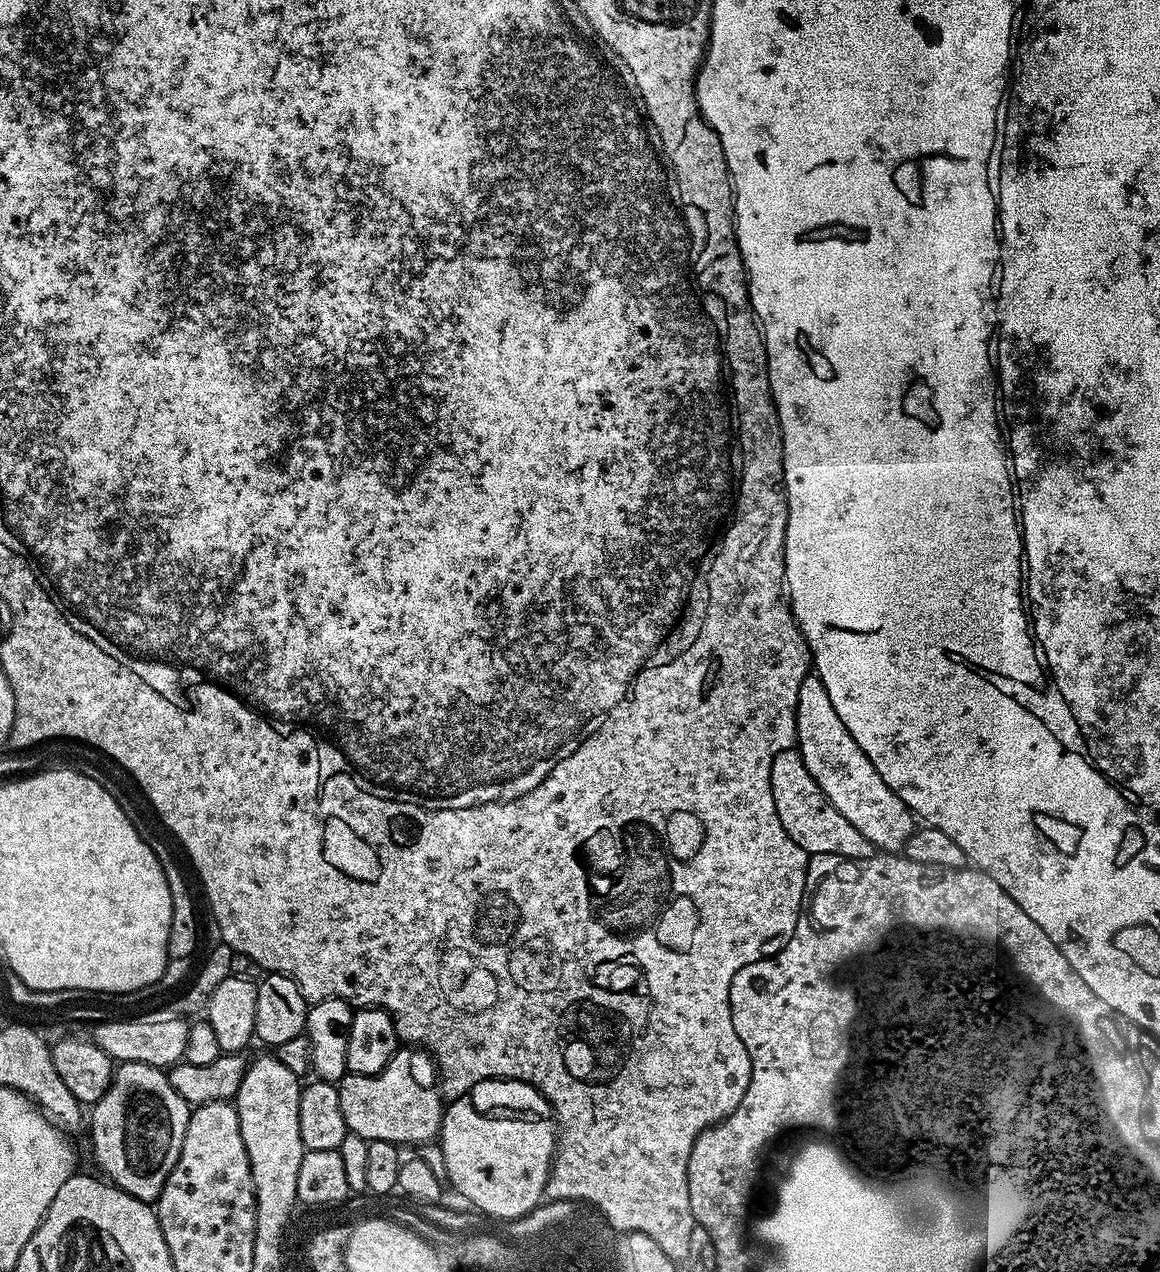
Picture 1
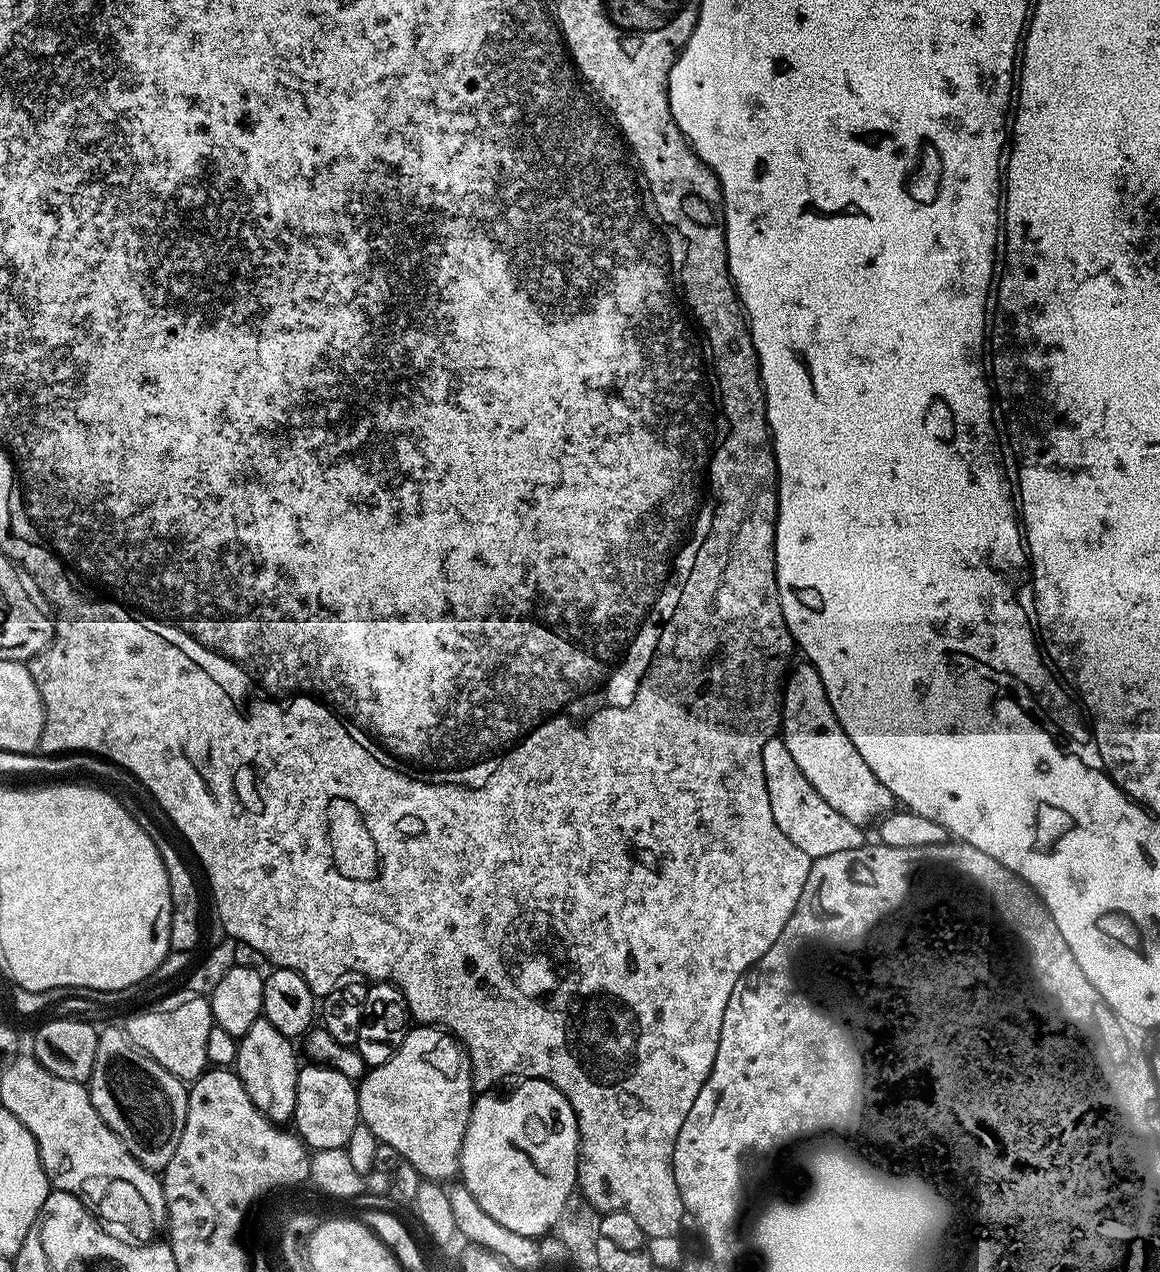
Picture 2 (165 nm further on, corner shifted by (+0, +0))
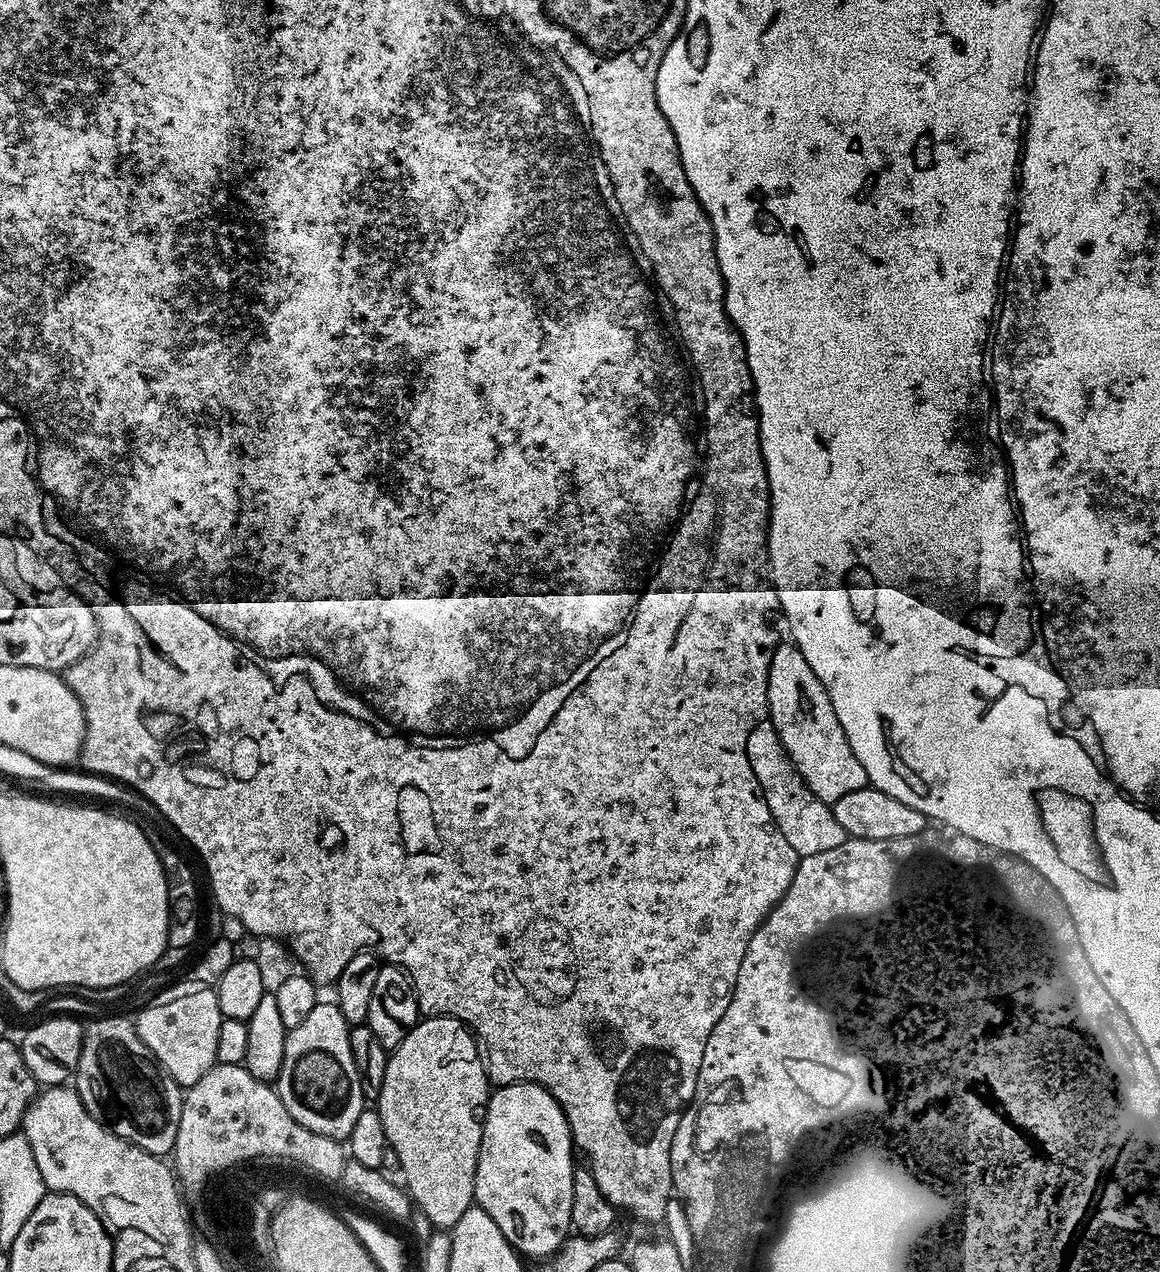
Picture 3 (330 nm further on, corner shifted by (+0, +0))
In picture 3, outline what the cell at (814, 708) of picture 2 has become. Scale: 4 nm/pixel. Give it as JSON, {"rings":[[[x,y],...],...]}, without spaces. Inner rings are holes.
{"rings":[[[791,642],[777,643],[776,653],[770,662],[768,675],[768,714],[772,725],[782,738],[782,746],[790,754],[798,774],[829,806],[854,790],[869,787],[866,769],[858,762],[850,742],[846,742],[846,730],[830,706],[830,694],[818,682],[818,674],[810,670],[810,662],[802,658],[798,646]]]}

